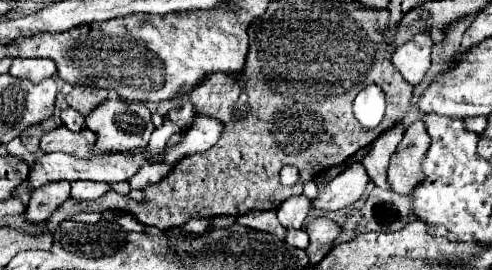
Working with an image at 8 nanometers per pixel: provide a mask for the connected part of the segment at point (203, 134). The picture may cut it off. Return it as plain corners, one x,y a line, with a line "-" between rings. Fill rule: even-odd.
207,116
195,118
191,128
185,132
185,140
181,144
173,146
173,148
167,148
163,160
167,164
175,164
183,156
209,150
213,144
217,144
217,140
221,136
221,130
223,130
223,124
213,120
213,118
207,118

